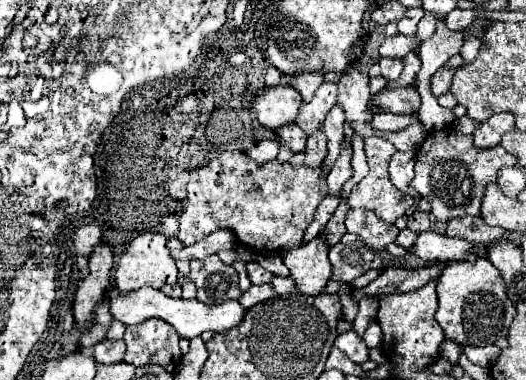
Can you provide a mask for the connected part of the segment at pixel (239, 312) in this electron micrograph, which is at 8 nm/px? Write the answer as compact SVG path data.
M142 287L134 293L128 293L128 295L114 293L110 297L110 311L112 311L114 319L118 319L124 325L138 325L138 323L142 323L146 319L152 319L152 317L164 319L184 339L194 339L204 331L214 331L214 333L230 331L230 327L236 327L246 315L246 309L238 301L222 301L222 303L210 307L210 305L204 305L196 299L190 299L190 301L172 299L172 297L166 297L162 291L156 291L156 289L150 289L150 287Z

